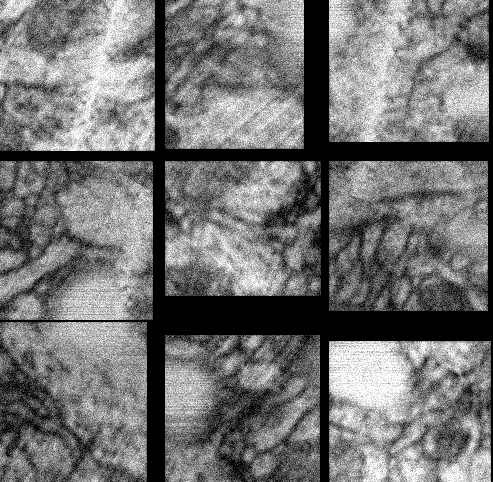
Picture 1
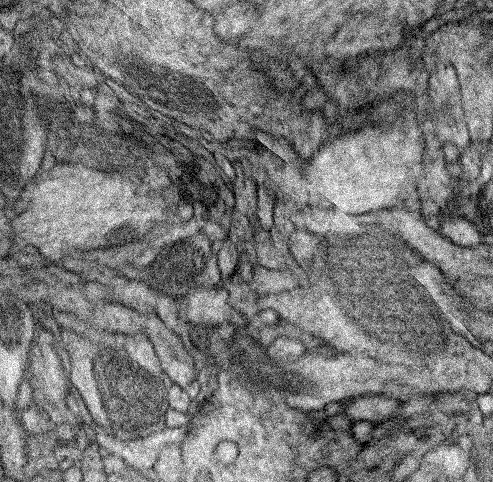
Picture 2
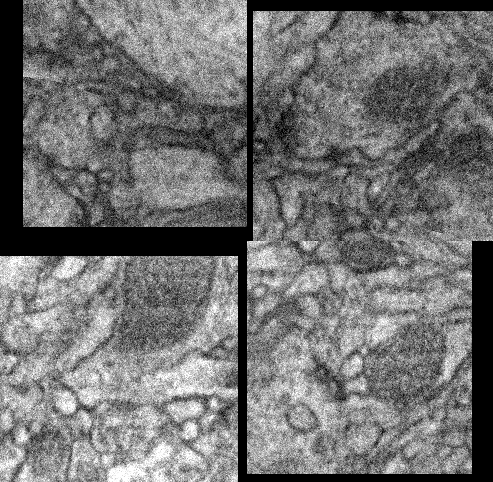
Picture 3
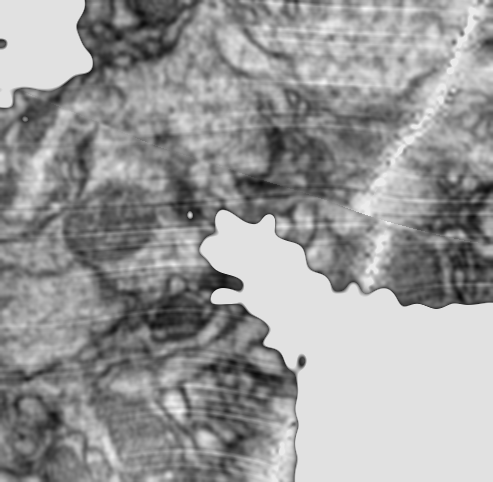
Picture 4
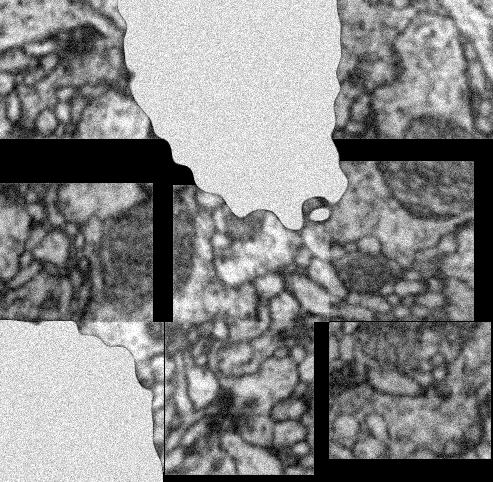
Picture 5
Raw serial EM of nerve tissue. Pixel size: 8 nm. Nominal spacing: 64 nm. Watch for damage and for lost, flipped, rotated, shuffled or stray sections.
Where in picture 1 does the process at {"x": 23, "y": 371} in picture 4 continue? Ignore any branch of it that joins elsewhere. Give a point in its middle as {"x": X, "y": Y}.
{"x": 245, "y": 128}

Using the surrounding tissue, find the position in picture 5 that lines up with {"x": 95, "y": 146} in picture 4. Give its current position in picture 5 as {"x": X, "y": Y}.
{"x": 456, "y": 76}

